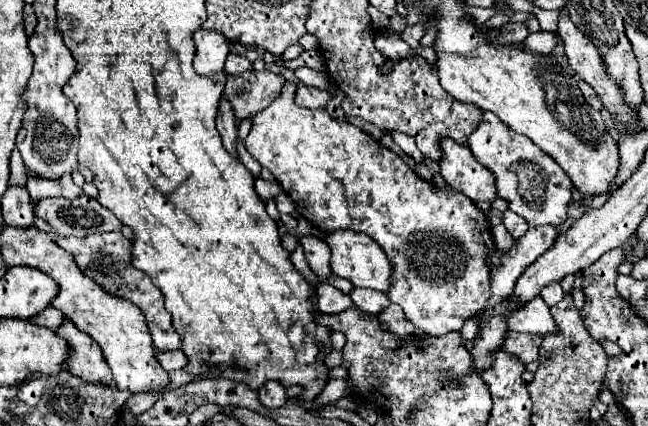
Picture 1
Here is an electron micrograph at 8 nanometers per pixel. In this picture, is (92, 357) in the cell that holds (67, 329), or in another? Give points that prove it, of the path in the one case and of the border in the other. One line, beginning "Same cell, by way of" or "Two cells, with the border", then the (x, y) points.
Same cell, by way of (80, 344)

